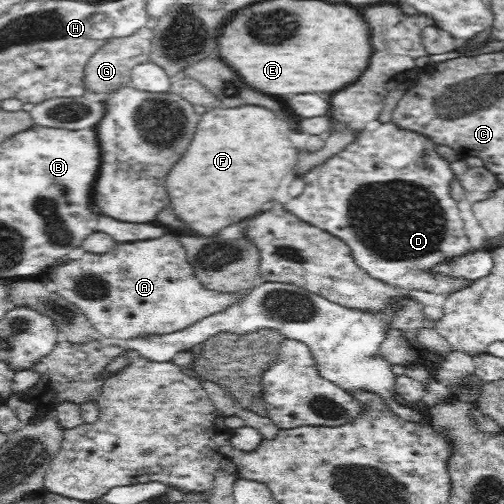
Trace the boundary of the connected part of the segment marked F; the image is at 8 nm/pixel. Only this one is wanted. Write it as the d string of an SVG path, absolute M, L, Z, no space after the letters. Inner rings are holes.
M258 106L204 112L194 126L188 148L164 180L168 204L180 228L192 236L214 236L272 200L274 188L296 164L296 148L288 142L292 132L294 120L284 122Z

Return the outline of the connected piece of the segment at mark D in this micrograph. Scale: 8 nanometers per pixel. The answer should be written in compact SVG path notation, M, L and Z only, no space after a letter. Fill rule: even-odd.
M390 120L390 122L382 122L378 128L374 130L368 130L368 132L362 132L346 150L342 150L340 154L336 154L334 158L330 158L330 162L318 166L318 170L312 170L308 174L302 176L302 182L304 182L304 192L292 200L288 206L290 211L295 216L298 216L303 222L308 222L311 226L316 226L326 233L333 235L334 237L341 238L350 248L354 257L354 261L370 276L377 278L379 281L385 282L386 284L395 286L396 289L405 292L426 292L426 294L438 294L438 296L448 296L450 294L456 294L470 288L474 280L466 277L460 277L460 275L450 275L450 273L439 272L441 267L458 261L459 259L466 259L471 256L474 251L466 239L464 231L464 220L460 217L460 210L455 200L450 198L450 186L456 182L454 180L454 172L450 168L450 162L436 152L436 144L432 142L432 137L422 136L422 131L410 130L406 127L398 125L398 123ZM412 146L416 148L422 148L424 154L418 158L418 160L412 160L412 164L408 166L398 166L398 158L400 154L408 154L408 150L414 150Z

